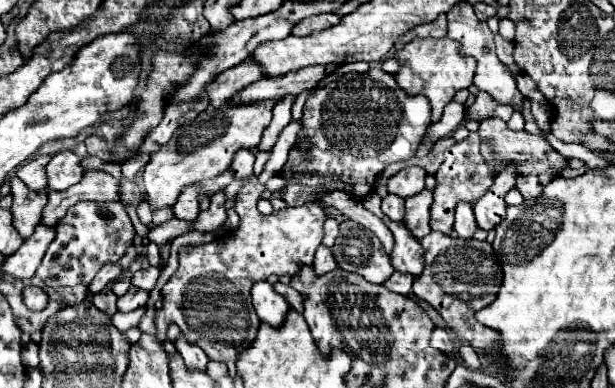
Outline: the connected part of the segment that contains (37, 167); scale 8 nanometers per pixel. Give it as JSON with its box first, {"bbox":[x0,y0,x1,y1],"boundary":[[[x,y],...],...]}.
{"bbox":[16,155,50,191],"boundary":[[[46,155],[44,157],[36,157],[34,161],[24,163],[18,169],[16,177],[22,179],[26,183],[26,187],[30,187],[34,191],[40,191],[40,189],[46,187],[46,165],[48,165],[48,161],[50,161],[50,157],[46,157]]]}

